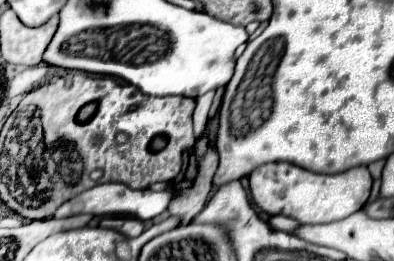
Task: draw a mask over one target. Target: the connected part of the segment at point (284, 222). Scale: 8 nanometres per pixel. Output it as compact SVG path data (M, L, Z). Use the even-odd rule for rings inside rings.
M270 216L268 218L268 224L274 228L274 230L284 230L284 232L292 232L296 226L300 226L296 220L288 218L288 216Z

